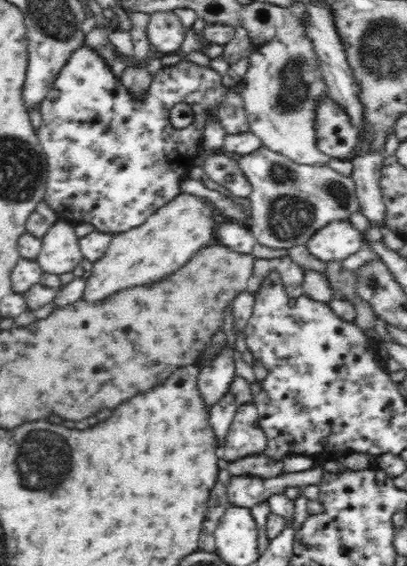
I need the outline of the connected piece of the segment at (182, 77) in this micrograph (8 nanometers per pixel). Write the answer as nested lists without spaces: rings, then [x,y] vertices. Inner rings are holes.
[[[86,43],[80,45],[70,53],[67,61],[58,69],[52,88],[39,106],[42,121],[40,129],[37,131],[37,136],[42,146],[42,152],[47,158],[46,175],[48,175],[46,177],[46,197],[44,197],[44,200],[54,210],[58,220],[72,222],[74,225],[80,222],[90,223],[90,225],[94,225],[96,231],[101,231],[102,233],[120,233],[126,231],[126,229],[130,229],[130,227],[134,227],[134,225],[144,223],[145,219],[151,213],[154,213],[158,207],[166,205],[166,202],[170,201],[174,195],[180,193],[178,181],[189,173],[189,170],[194,166],[196,158],[203,152],[202,137],[204,137],[206,123],[216,121],[216,119],[219,121],[218,110],[221,108],[222,103],[224,103],[226,96],[229,96],[235,89],[235,83],[231,82],[226,75],[220,73],[218,70],[200,66],[183,59],[175,65],[164,66],[156,71],[147,91],[142,94],[134,94],[134,92],[130,92],[124,86],[121,77],[114,73],[114,70],[106,63],[106,60],[102,58],[100,53],[86,45]],[[176,103],[188,103],[192,107],[193,121],[185,128],[174,128],[170,124],[168,111]]]

